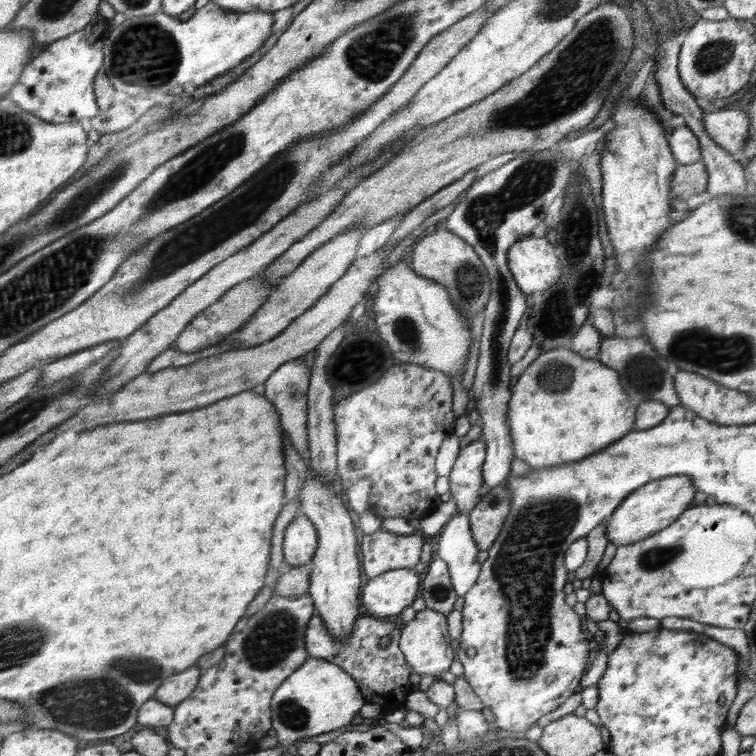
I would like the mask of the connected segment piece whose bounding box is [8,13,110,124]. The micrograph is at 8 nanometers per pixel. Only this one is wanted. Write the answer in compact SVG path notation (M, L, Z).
M98 13L84 30L51 44L34 58L8 96L22 108L54 124L66 124L75 120L88 122L98 116L101 108L96 94L96 79L107 59L105 44L109 33L108 19Z

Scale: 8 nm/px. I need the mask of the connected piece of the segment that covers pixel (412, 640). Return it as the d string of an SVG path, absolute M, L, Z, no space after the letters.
M429 608L416 611L414 619L403 625L400 648L412 668L422 677L437 677L448 672L452 664L456 664L456 656L459 655L459 652L456 652L456 640L452 639L452 624L448 624L448 615Z

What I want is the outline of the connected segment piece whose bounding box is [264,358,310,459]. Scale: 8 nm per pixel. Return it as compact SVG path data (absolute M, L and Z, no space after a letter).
M302 358L290 360L288 363L285 363L283 367L278 368L278 370L267 379L264 392L264 396L274 404L278 414L280 414L280 420L282 420L281 426L284 428L284 433L288 434L293 447L303 459L308 459L309 456L307 429L307 392L310 388L309 376L310 370L304 365Z

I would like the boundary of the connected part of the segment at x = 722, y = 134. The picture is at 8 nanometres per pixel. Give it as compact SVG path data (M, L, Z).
M719 109L704 117L706 132L731 155L739 156L745 149L751 122L747 112Z

